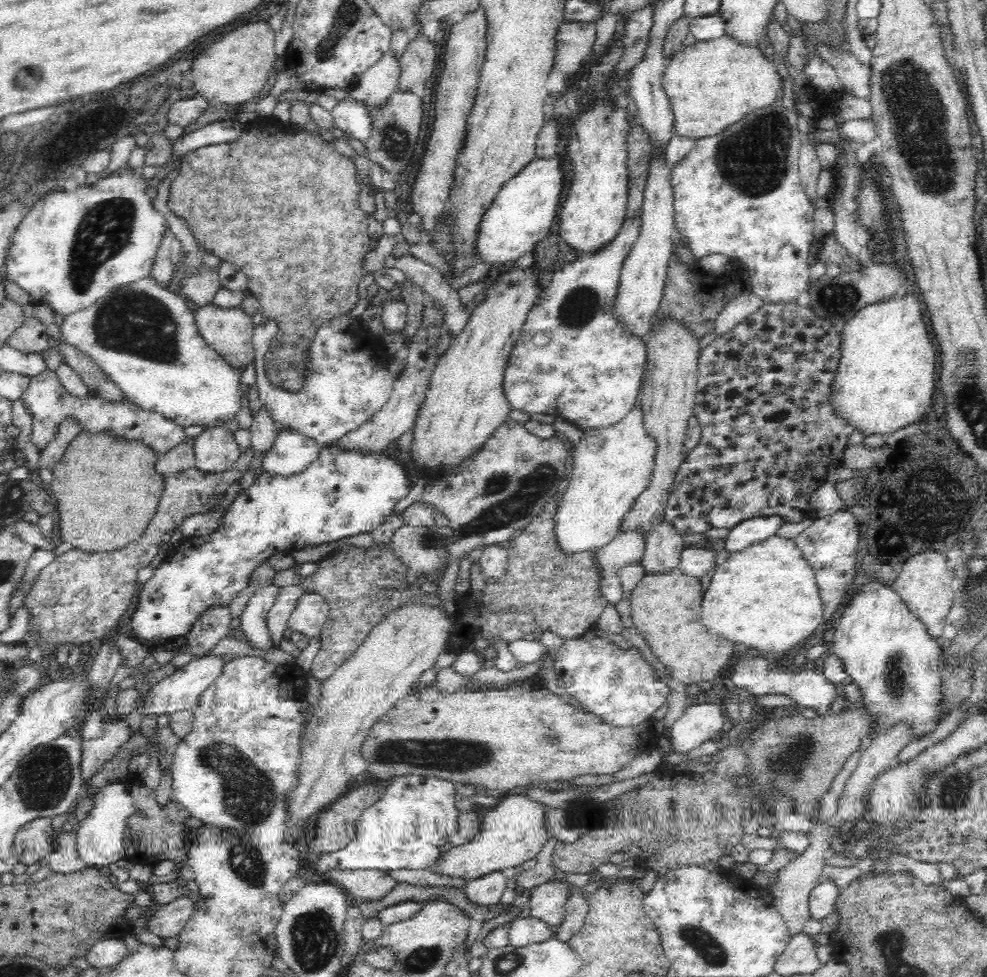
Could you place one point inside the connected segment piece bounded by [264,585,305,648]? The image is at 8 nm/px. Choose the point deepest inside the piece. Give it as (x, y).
(275, 623)

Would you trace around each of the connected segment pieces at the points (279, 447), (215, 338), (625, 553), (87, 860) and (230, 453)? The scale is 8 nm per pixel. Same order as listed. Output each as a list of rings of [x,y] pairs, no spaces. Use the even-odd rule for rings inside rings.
[[[284,431],[279,433],[274,446],[265,454],[261,469],[267,476],[290,480],[302,474],[320,453],[312,440],[294,431]]]
[[[212,303],[203,305],[195,312],[196,324],[206,343],[215,350],[230,369],[242,373],[243,370],[254,360],[251,343],[255,330],[252,317],[240,307],[220,308]]]
[[[634,526],[622,530],[608,544],[596,550],[596,558],[602,570],[601,591],[608,602],[616,604],[622,600],[623,588],[619,570],[643,559],[646,539],[646,530],[641,526]]]
[[[123,781],[110,783],[96,794],[94,808],[88,817],[76,828],[76,848],[80,861],[86,867],[99,867],[114,864],[123,858],[123,832],[127,817],[133,816],[135,808],[126,793]]]
[[[227,425],[206,428],[193,439],[193,445],[195,467],[204,474],[222,474],[242,455]]]

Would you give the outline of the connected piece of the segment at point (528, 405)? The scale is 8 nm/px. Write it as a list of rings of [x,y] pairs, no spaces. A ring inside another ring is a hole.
[[[642,212],[628,217],[615,241],[604,252],[594,258],[584,258],[567,264],[562,270],[553,274],[549,285],[543,289],[544,301],[531,309],[520,336],[511,352],[503,382],[506,398],[512,408],[522,410],[530,415],[534,413],[561,416],[582,429],[600,428],[618,422],[620,418],[637,404],[639,388],[646,364],[644,343],[631,338],[612,319],[612,300],[618,288],[618,276],[632,245],[642,234]],[[537,333],[550,334],[550,342],[543,347],[534,345],[531,339]]]

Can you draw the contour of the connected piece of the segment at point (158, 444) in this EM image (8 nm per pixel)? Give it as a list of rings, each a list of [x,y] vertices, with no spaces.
[[[47,368],[42,370],[40,374],[30,378],[28,388],[26,388],[26,390],[20,395],[19,399],[22,400],[26,411],[32,418],[31,440],[37,445],[39,450],[43,449],[46,444],[52,440],[52,436],[54,436],[54,432],[56,432],[58,425],[64,420],[64,418],[66,418],[66,416],[71,416],[78,422],[81,422],[85,430],[96,432],[96,430],[104,430],[104,428],[107,428],[116,436],[125,436],[132,440],[141,440],[148,446],[151,446],[158,457],[166,454],[170,448],[180,444],[180,442],[186,441],[188,438],[184,434],[184,427],[182,425],[176,424],[173,420],[168,420],[168,418],[164,418],[164,416],[157,412],[144,410],[135,404],[120,403],[118,405],[116,403],[106,402],[104,399],[97,396],[88,397],[87,399],[78,399],[71,394],[68,394],[68,391],[62,386],[55,371],[51,371]]]

